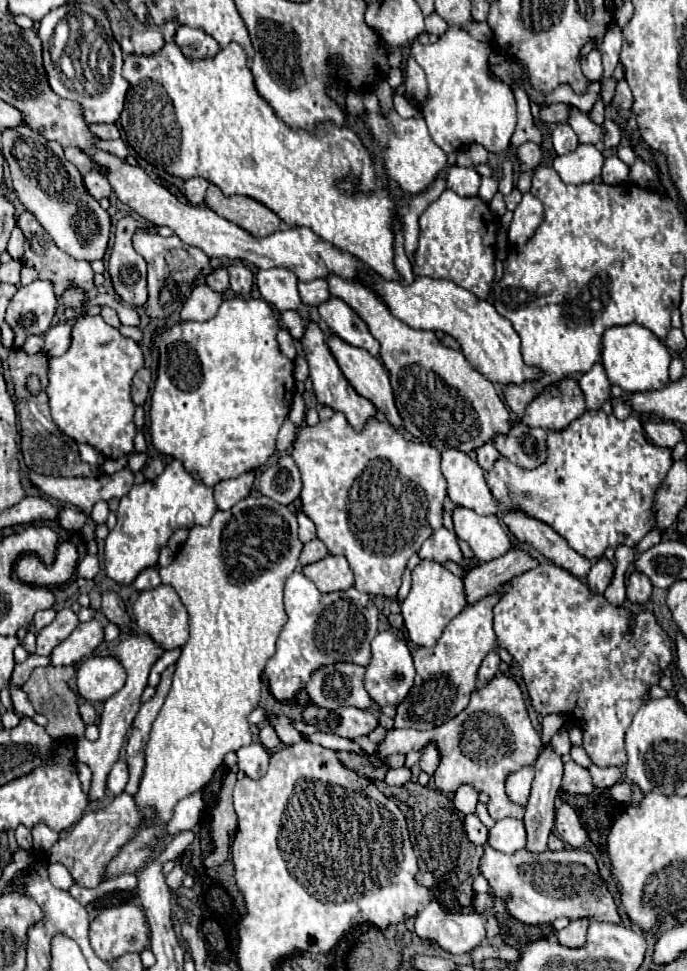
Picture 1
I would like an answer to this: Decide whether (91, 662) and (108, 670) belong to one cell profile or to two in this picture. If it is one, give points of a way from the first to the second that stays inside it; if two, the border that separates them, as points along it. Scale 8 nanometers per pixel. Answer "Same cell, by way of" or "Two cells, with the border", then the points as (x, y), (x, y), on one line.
Same cell, by way of (100, 669)

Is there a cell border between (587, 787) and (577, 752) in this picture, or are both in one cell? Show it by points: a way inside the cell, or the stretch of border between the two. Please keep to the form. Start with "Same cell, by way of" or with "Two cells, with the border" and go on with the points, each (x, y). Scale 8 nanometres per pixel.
Two cells, with the border (572, 760), (574, 761), (574, 763), (576, 763), (576, 765), (579, 765), (584, 769), (589, 769)

